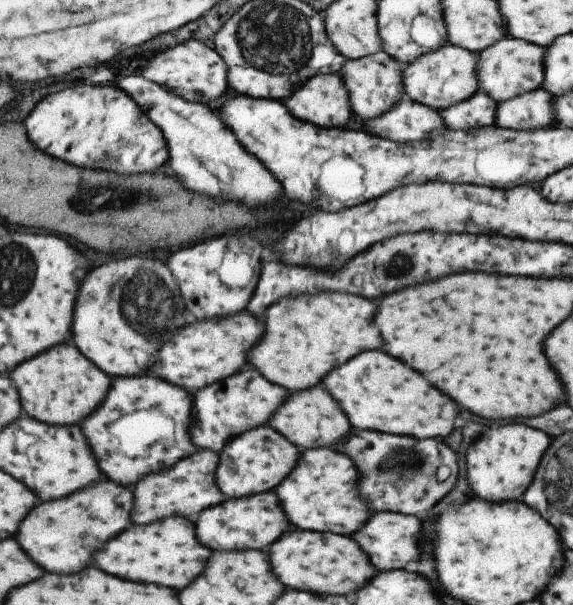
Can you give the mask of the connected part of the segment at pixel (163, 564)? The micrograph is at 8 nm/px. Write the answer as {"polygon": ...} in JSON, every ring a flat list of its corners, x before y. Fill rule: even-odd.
{"polygon":[[170,517,156,521,152,525,132,525,116,539,108,541,96,555,96,567,118,575,122,579,130,579,136,583,156,583,166,585,172,589,184,589,188,583,192,583,204,569,206,561,210,557,208,547,200,547,194,523,186,517]]}

